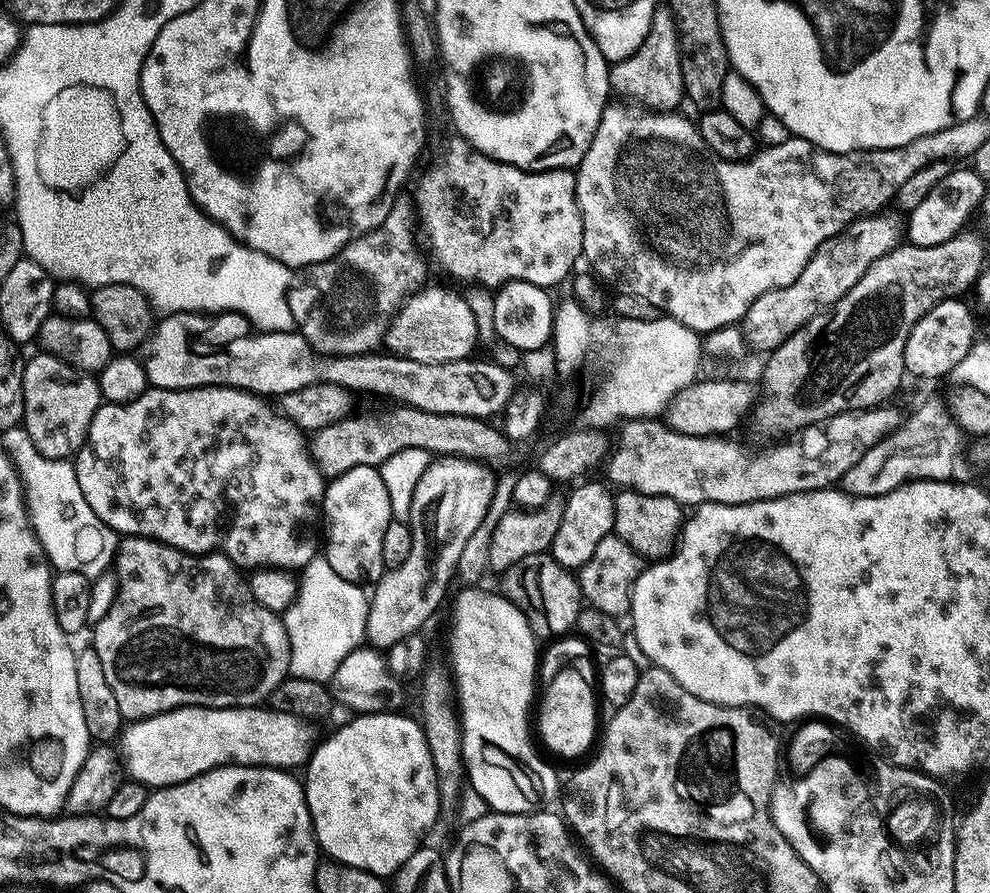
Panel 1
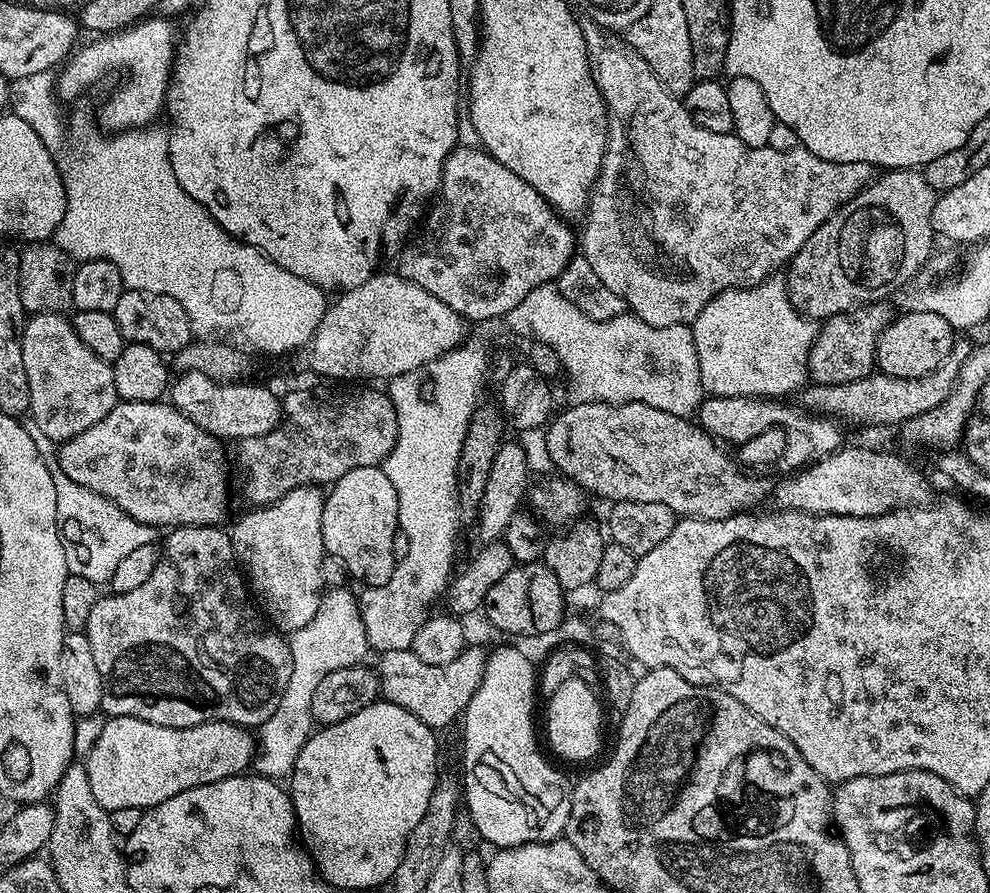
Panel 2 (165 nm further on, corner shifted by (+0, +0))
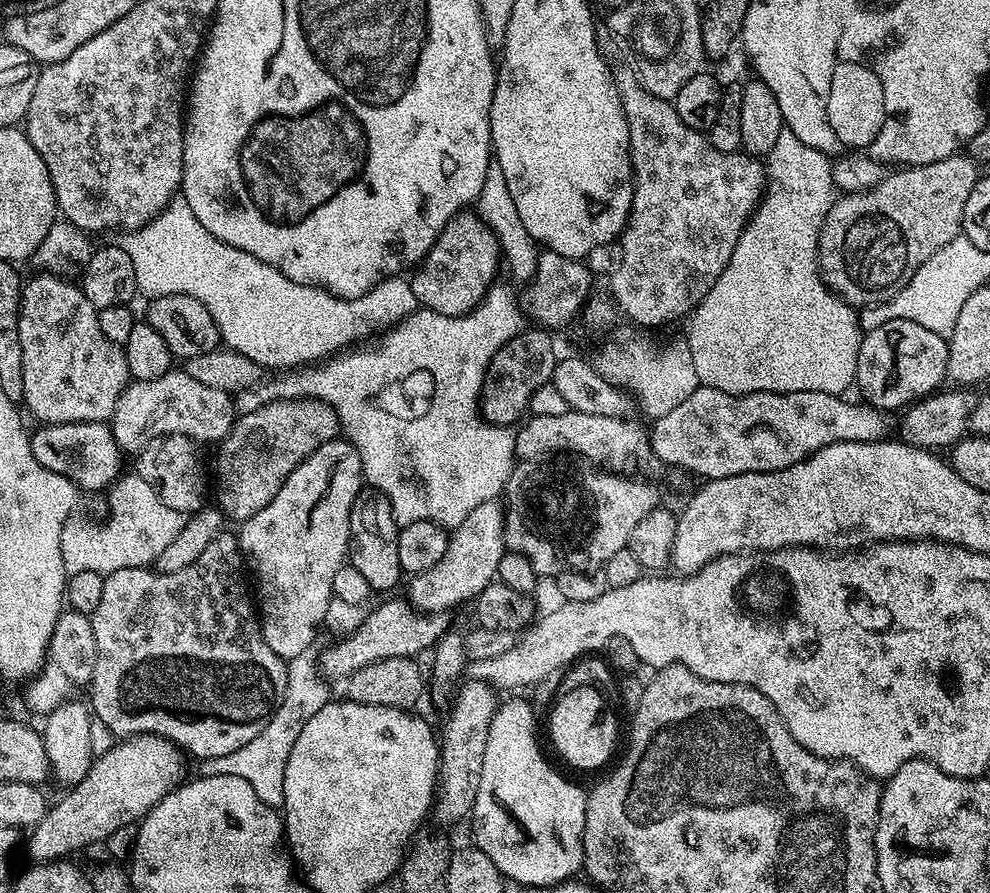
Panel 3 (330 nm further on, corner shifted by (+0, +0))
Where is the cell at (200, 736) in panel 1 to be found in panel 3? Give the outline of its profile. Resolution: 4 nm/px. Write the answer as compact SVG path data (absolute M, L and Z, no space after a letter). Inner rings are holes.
M141 734L139 736L129 736L116 742L109 752L104 752L95 757L92 768L78 782L67 789L68 792L56 805L54 803L47 809L45 815L36 823L36 827L31 829L28 840L28 852L36 862L45 860L58 860L71 857L71 852L76 852L79 848L84 848L87 844L103 845L118 830L118 826L136 824L144 819L144 816L158 801L171 792L173 788L179 788L184 776L184 760L186 756L176 745L169 740L163 740L160 736L151 734Z

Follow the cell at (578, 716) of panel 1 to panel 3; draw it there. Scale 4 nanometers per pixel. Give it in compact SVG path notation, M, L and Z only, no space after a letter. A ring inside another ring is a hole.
M599 687L572 690L559 697L551 705L552 717L548 728L552 731L552 744L560 756L576 768L600 768L612 756L616 744L616 716L604 701L604 692Z

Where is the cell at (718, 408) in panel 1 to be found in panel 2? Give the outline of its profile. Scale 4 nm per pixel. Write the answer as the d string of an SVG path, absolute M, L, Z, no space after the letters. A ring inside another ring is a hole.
M957 339L953 343L950 354L939 366L918 378L873 374L845 384L813 383L799 393L798 404L801 409L809 413L839 418L841 421L849 420L852 424L900 424L904 426L908 421L934 410L934 406L942 406L942 402L946 402L948 395L956 387L962 366L972 350L971 343L967 344L966 341Z

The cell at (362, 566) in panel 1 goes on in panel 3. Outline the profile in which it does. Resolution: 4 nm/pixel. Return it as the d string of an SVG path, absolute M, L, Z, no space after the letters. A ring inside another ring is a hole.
M364 490L356 497L350 510L350 563L356 567L358 574L370 582L373 593L388 594L402 577L400 559L398 558L398 538L400 528L397 525L390 502L379 490Z

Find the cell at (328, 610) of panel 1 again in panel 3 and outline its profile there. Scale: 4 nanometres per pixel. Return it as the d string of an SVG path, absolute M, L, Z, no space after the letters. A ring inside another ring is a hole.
M309 650L298 654L293 660L287 661L287 666L286 694L270 722L266 722L266 726L258 734L258 738L250 738L246 746L238 746L234 754L203 761L198 769L199 775L202 776L234 774L234 778L246 778L246 782L250 782L250 787L254 789L254 794L258 794L258 798L262 798L266 806L277 810L283 809L284 806L284 779L290 750L294 750L294 742L298 742L298 734L302 734L306 722L310 722L310 718L314 718L314 714L318 714L318 710L322 710L322 706L330 702L327 688L329 685L322 679L315 651Z

